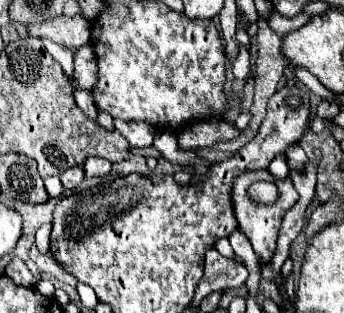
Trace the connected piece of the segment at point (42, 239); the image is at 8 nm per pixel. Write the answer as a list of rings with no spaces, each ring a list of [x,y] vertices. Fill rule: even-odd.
[[[47,223],[41,225],[35,233],[35,245],[45,255],[49,255],[49,233],[51,233],[51,225],[47,225]]]

